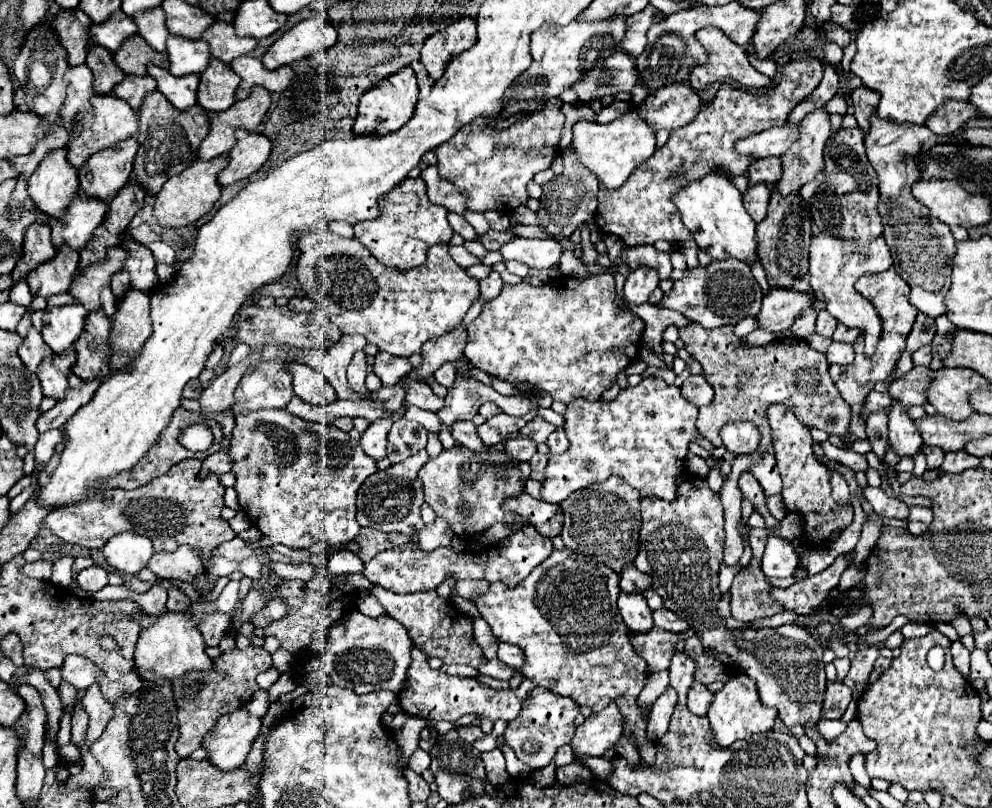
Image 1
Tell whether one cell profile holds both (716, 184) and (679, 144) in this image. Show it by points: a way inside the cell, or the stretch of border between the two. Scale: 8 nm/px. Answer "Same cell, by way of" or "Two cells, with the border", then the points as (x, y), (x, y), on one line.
Two cells, with the border (692, 233), (689, 232), (688, 227), (681, 220), (677, 207), (674, 205), (673, 196), (690, 183), (699, 181), (712, 173), (722, 174), (730, 178)

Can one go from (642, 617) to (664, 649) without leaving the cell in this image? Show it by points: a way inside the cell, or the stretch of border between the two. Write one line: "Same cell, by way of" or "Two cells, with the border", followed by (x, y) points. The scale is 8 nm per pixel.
Two cells, with the border (631, 632), (646, 634), (651, 632), (651, 630), (655, 626)

